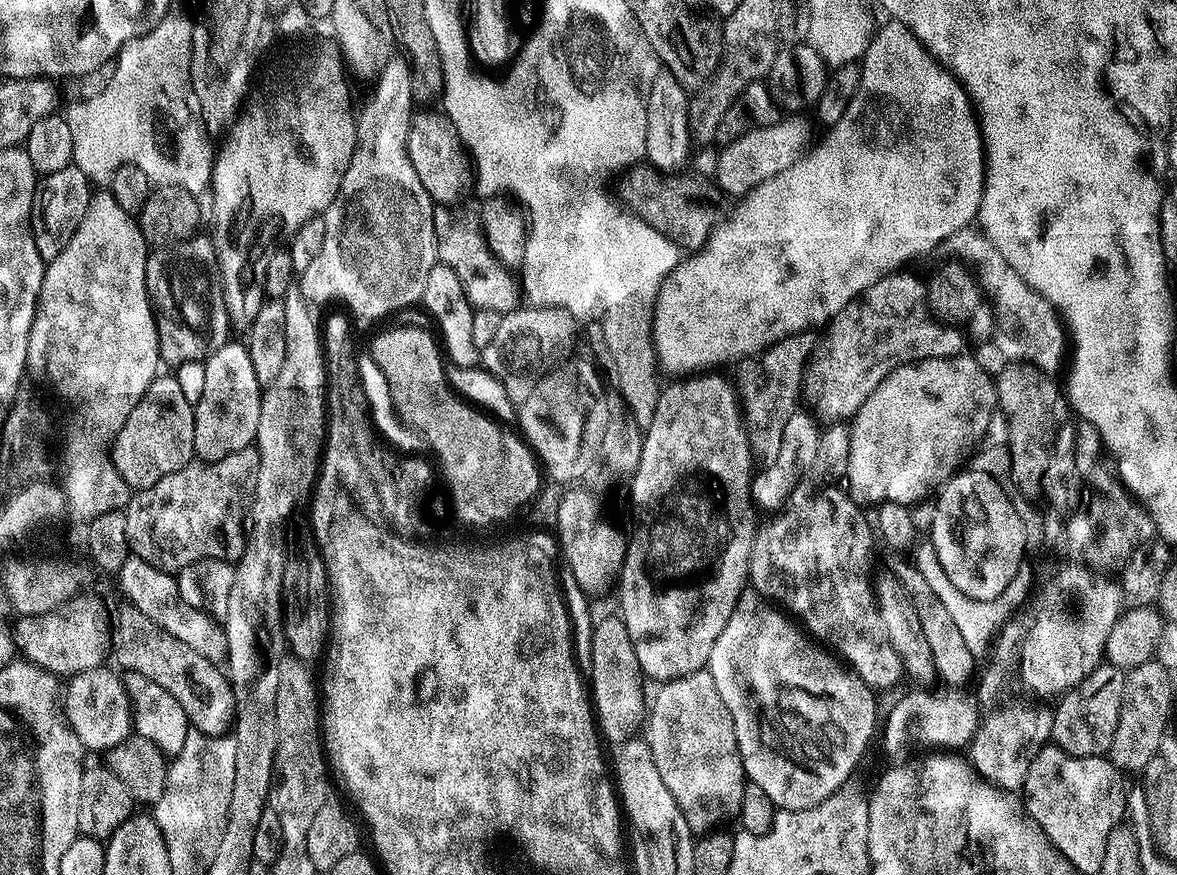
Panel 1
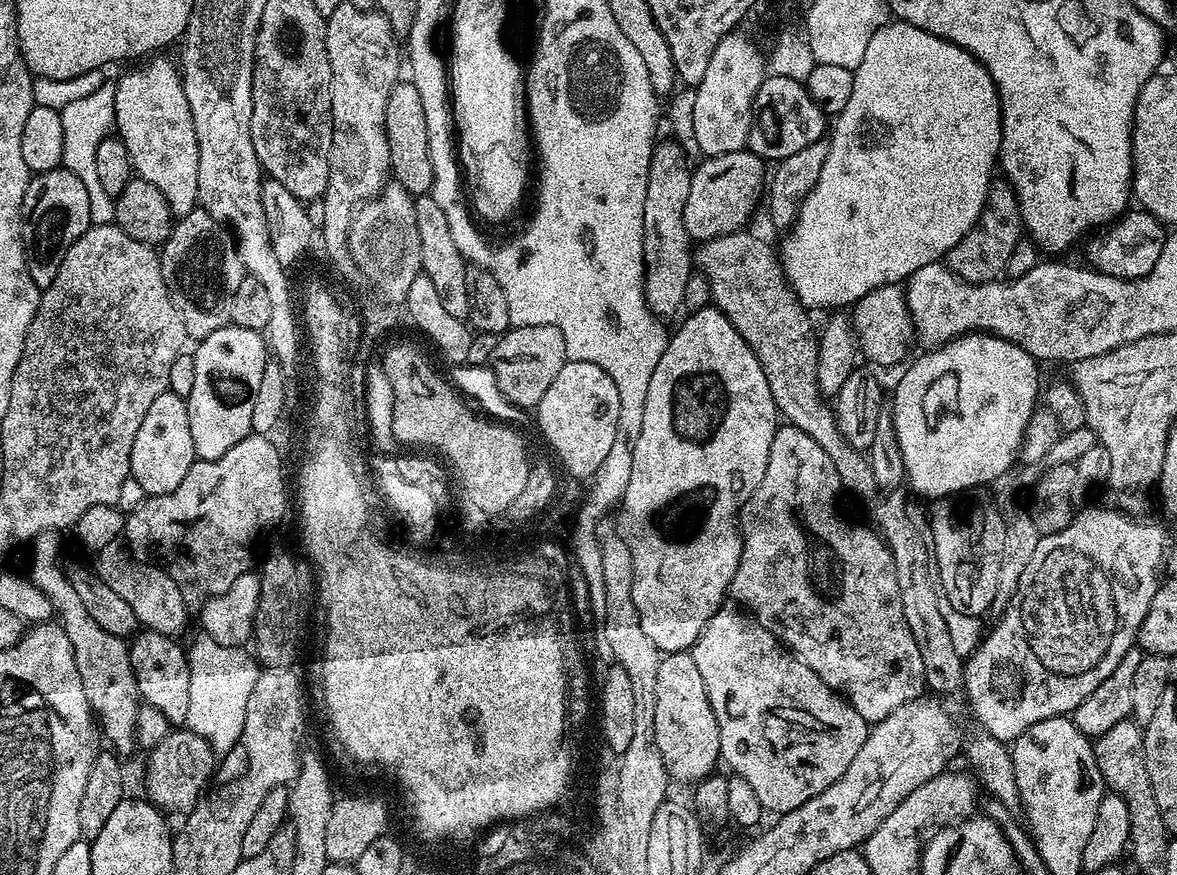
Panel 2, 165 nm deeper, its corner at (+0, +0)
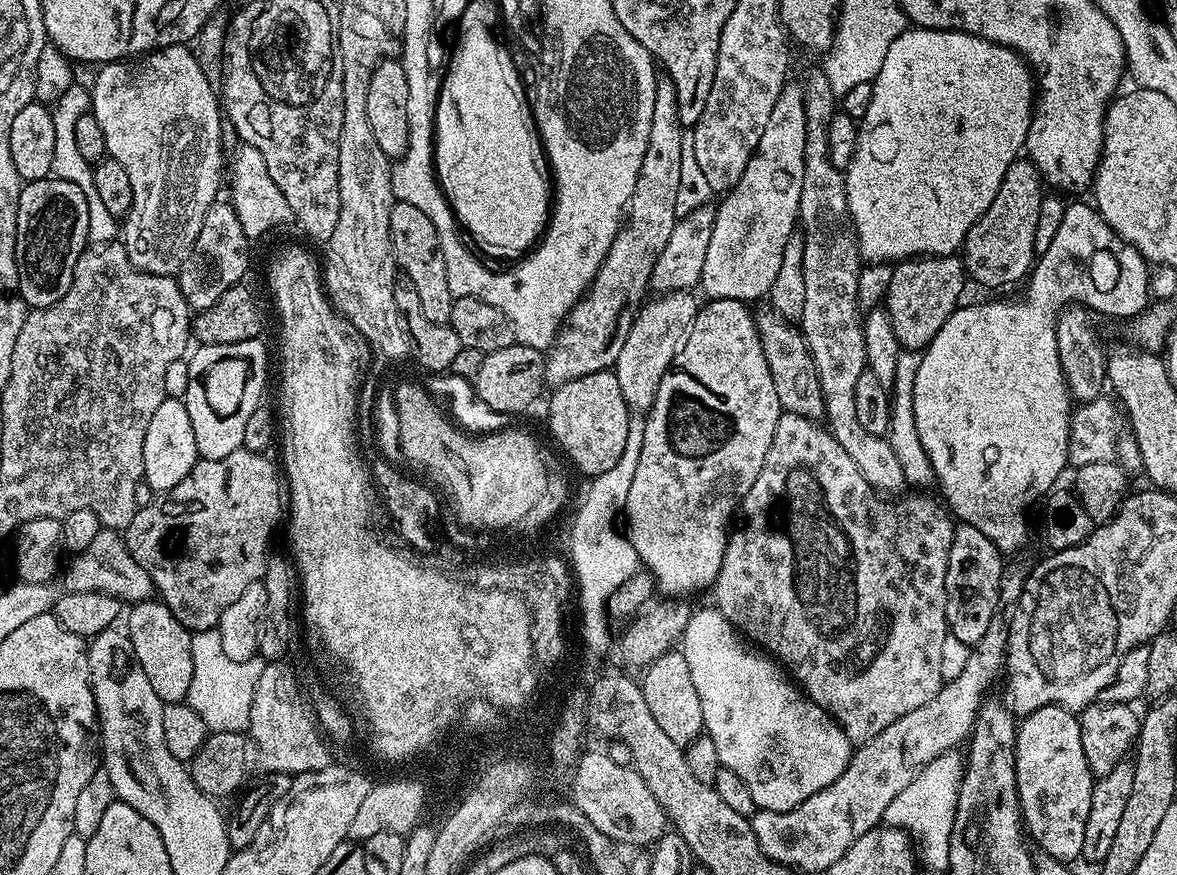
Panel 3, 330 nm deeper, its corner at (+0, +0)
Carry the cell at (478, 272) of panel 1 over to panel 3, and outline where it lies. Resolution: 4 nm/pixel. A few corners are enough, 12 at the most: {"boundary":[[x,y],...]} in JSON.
{"boundary":[[396,200],[390,238],[422,314],[448,323],[454,297],[438,230]]}

